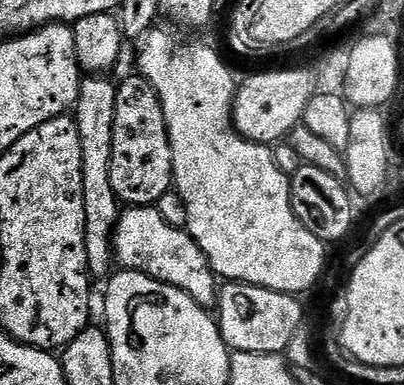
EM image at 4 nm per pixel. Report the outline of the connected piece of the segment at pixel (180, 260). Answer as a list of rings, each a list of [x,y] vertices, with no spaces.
[[[127,206],[118,216],[114,227],[114,257],[119,268],[139,271],[161,283],[172,285],[201,307],[213,308],[218,301],[219,280],[206,255],[189,231],[168,225],[160,217],[157,206]]]

